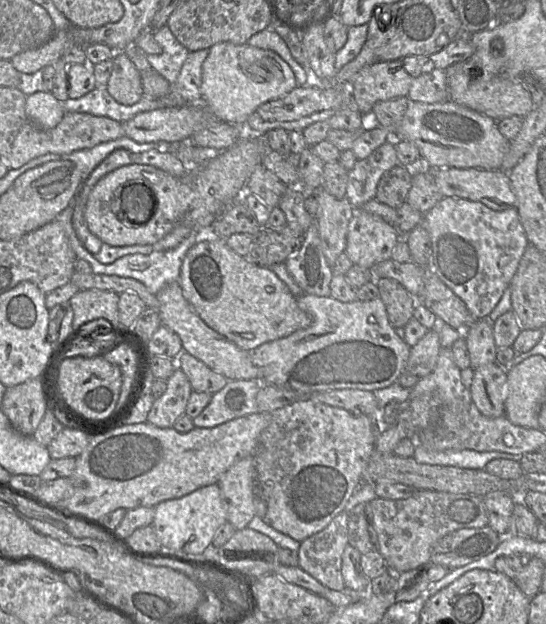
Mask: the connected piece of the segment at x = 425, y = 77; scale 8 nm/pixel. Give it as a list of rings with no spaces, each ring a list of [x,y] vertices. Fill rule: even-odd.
[[[434,69],[413,78],[407,98],[414,102],[430,104],[449,100],[445,70]]]

